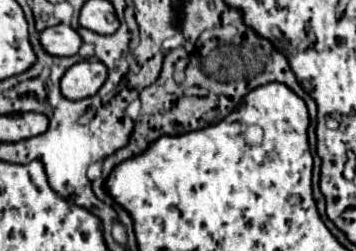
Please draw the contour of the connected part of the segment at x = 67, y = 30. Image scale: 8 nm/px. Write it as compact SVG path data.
M57 24L41 32L41 44L53 56L73 56L83 46L83 40L71 26Z

